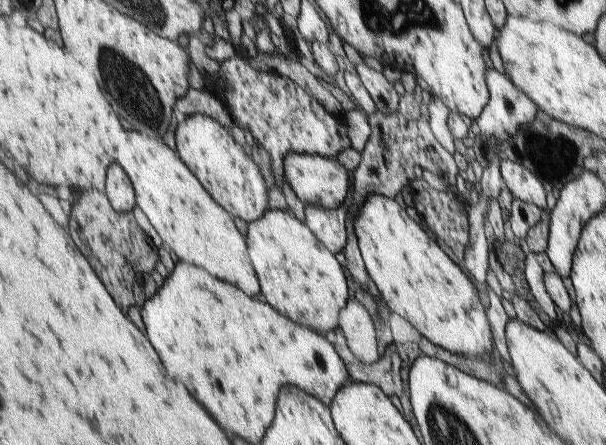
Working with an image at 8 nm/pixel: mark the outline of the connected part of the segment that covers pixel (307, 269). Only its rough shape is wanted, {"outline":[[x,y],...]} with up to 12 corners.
{"outline":[[289,210],[249,223],[261,293],[296,323],[339,330],[347,281]]}

